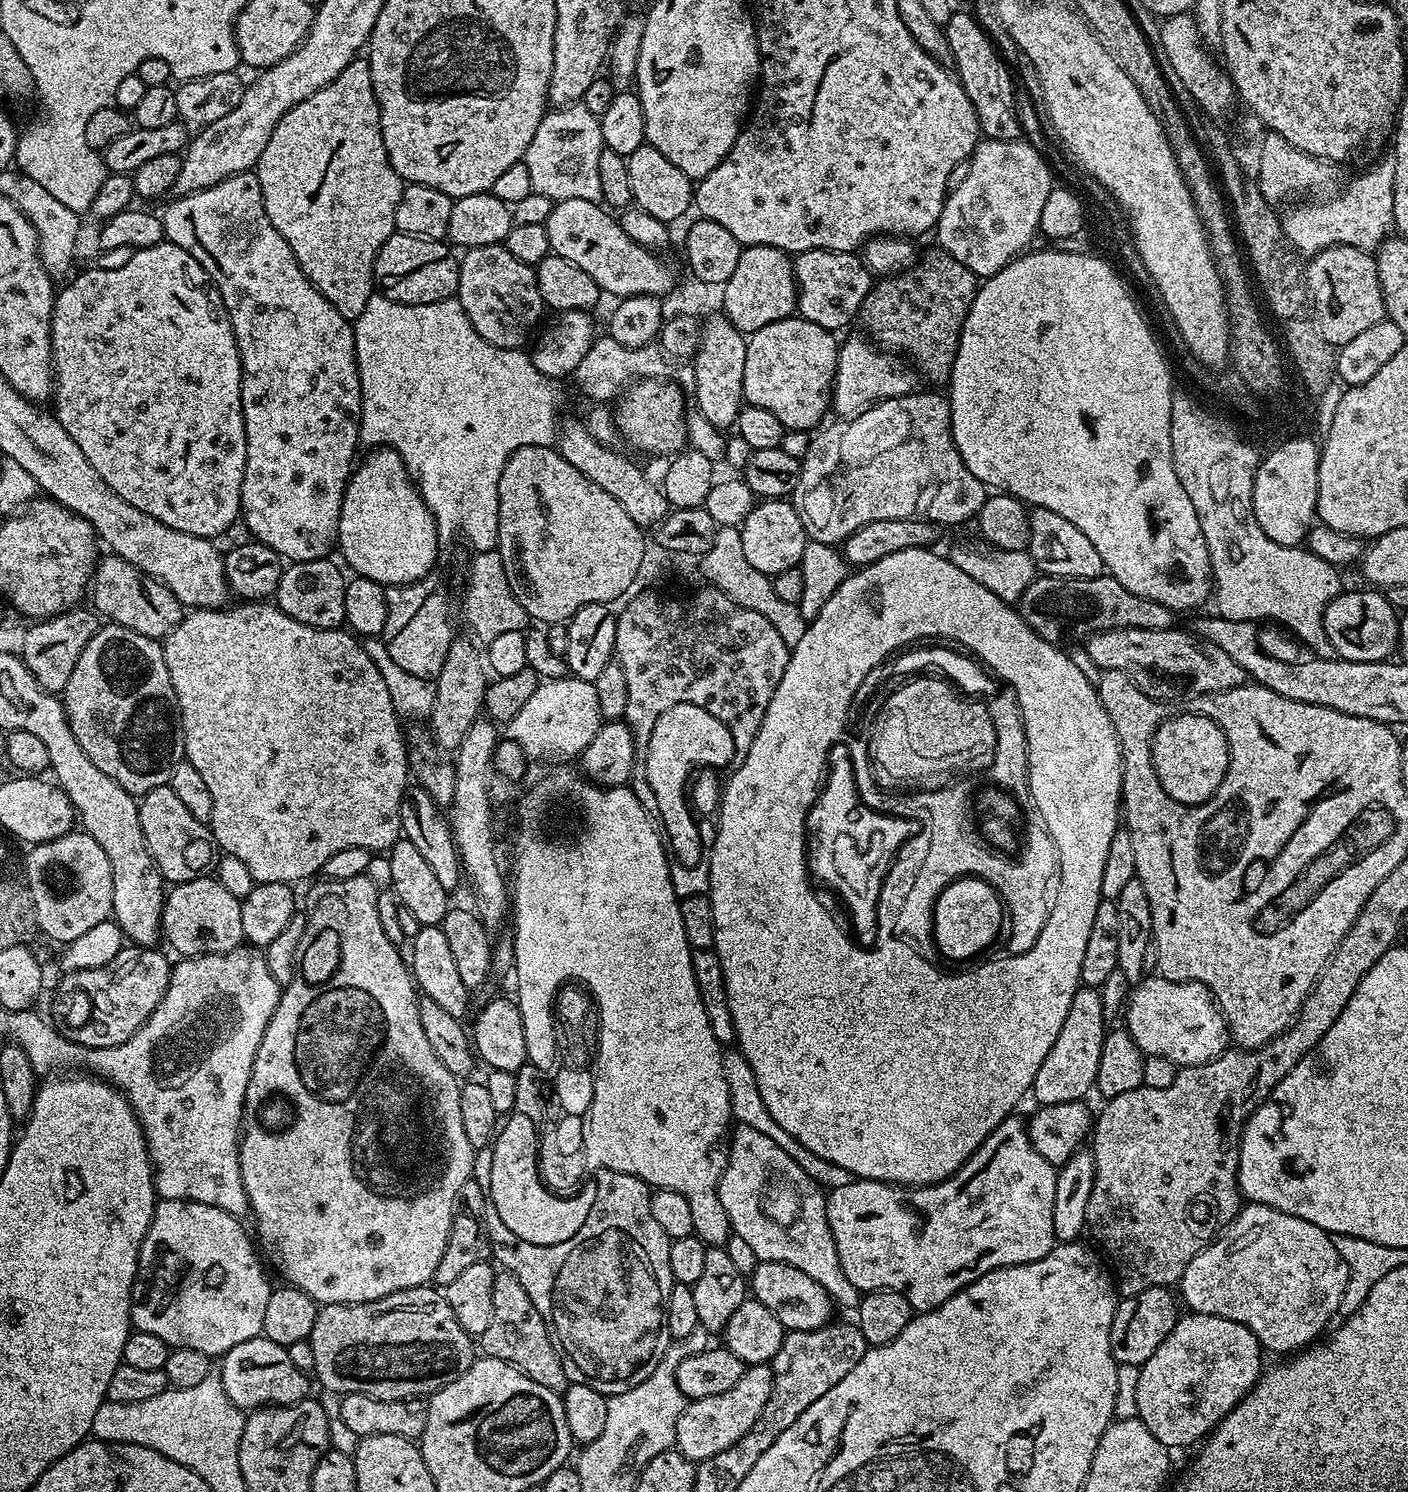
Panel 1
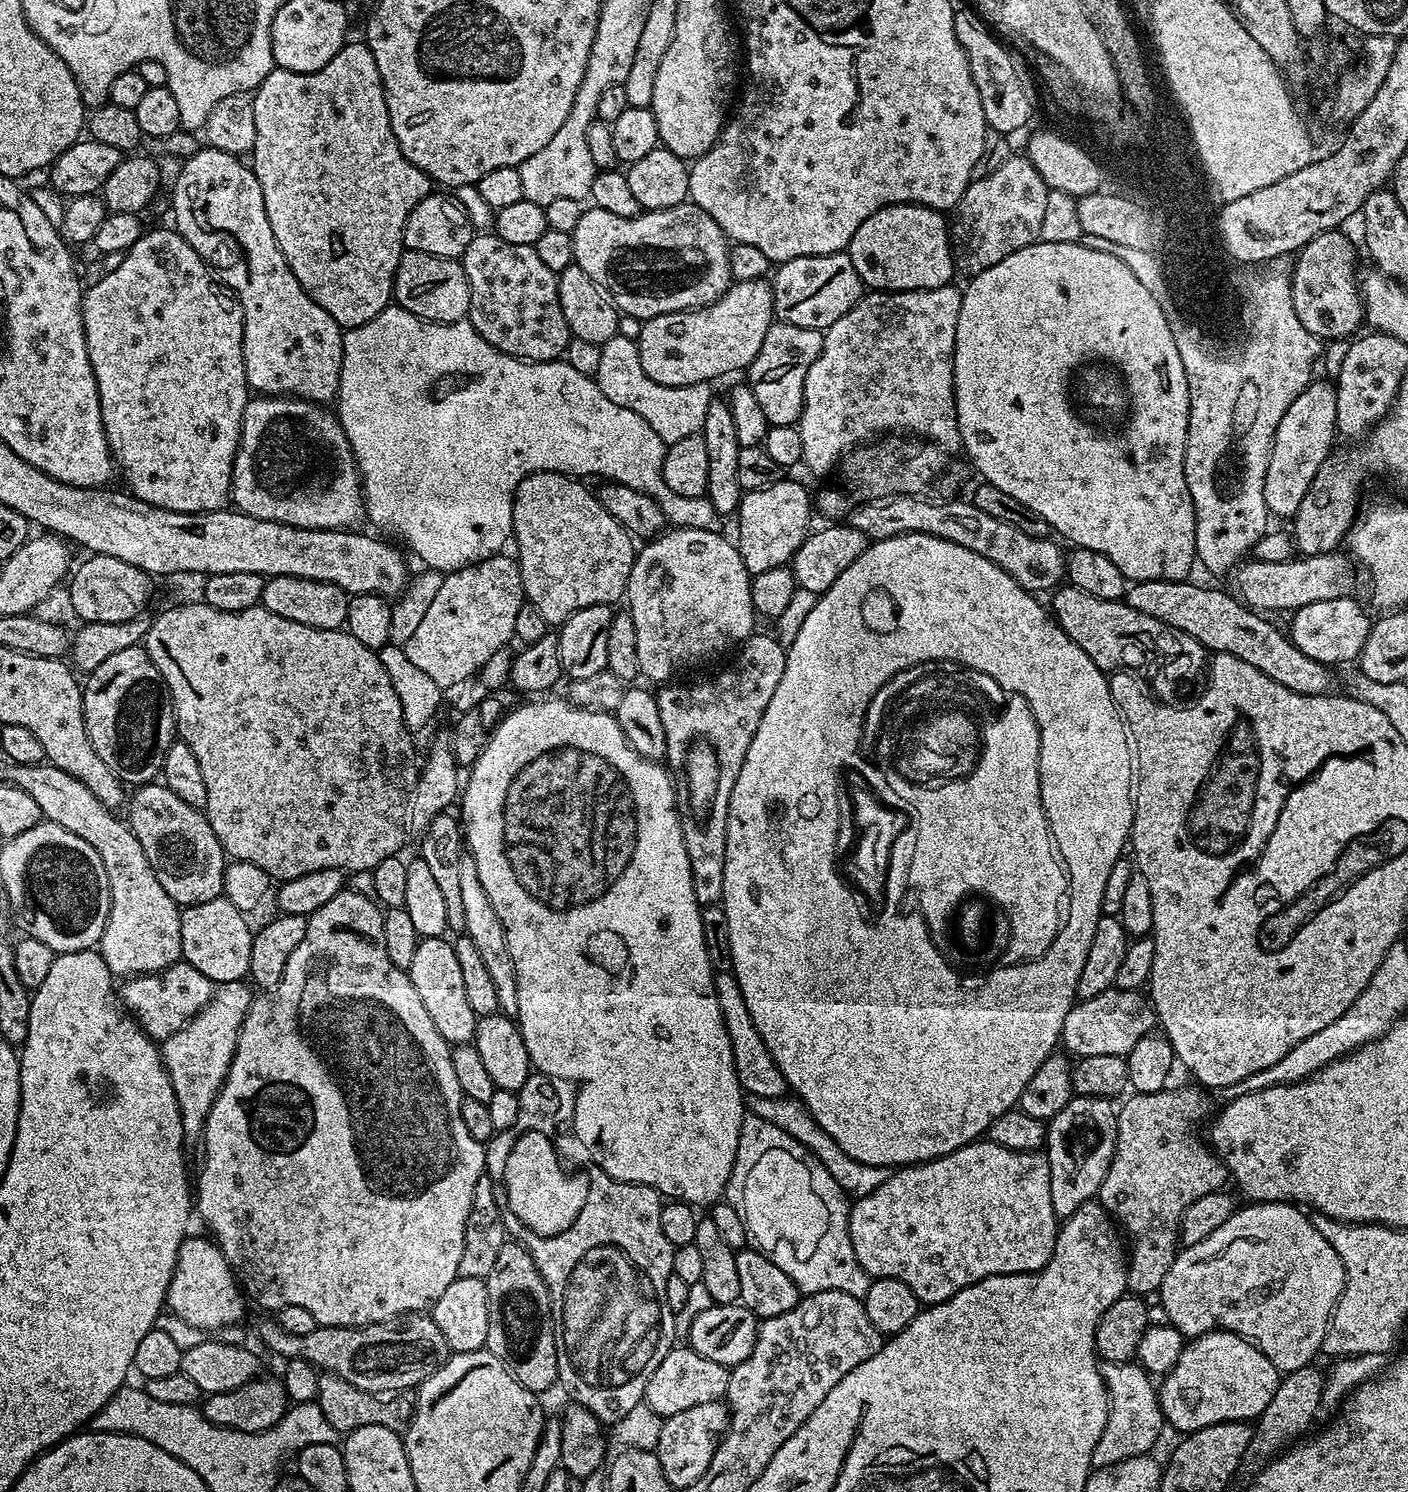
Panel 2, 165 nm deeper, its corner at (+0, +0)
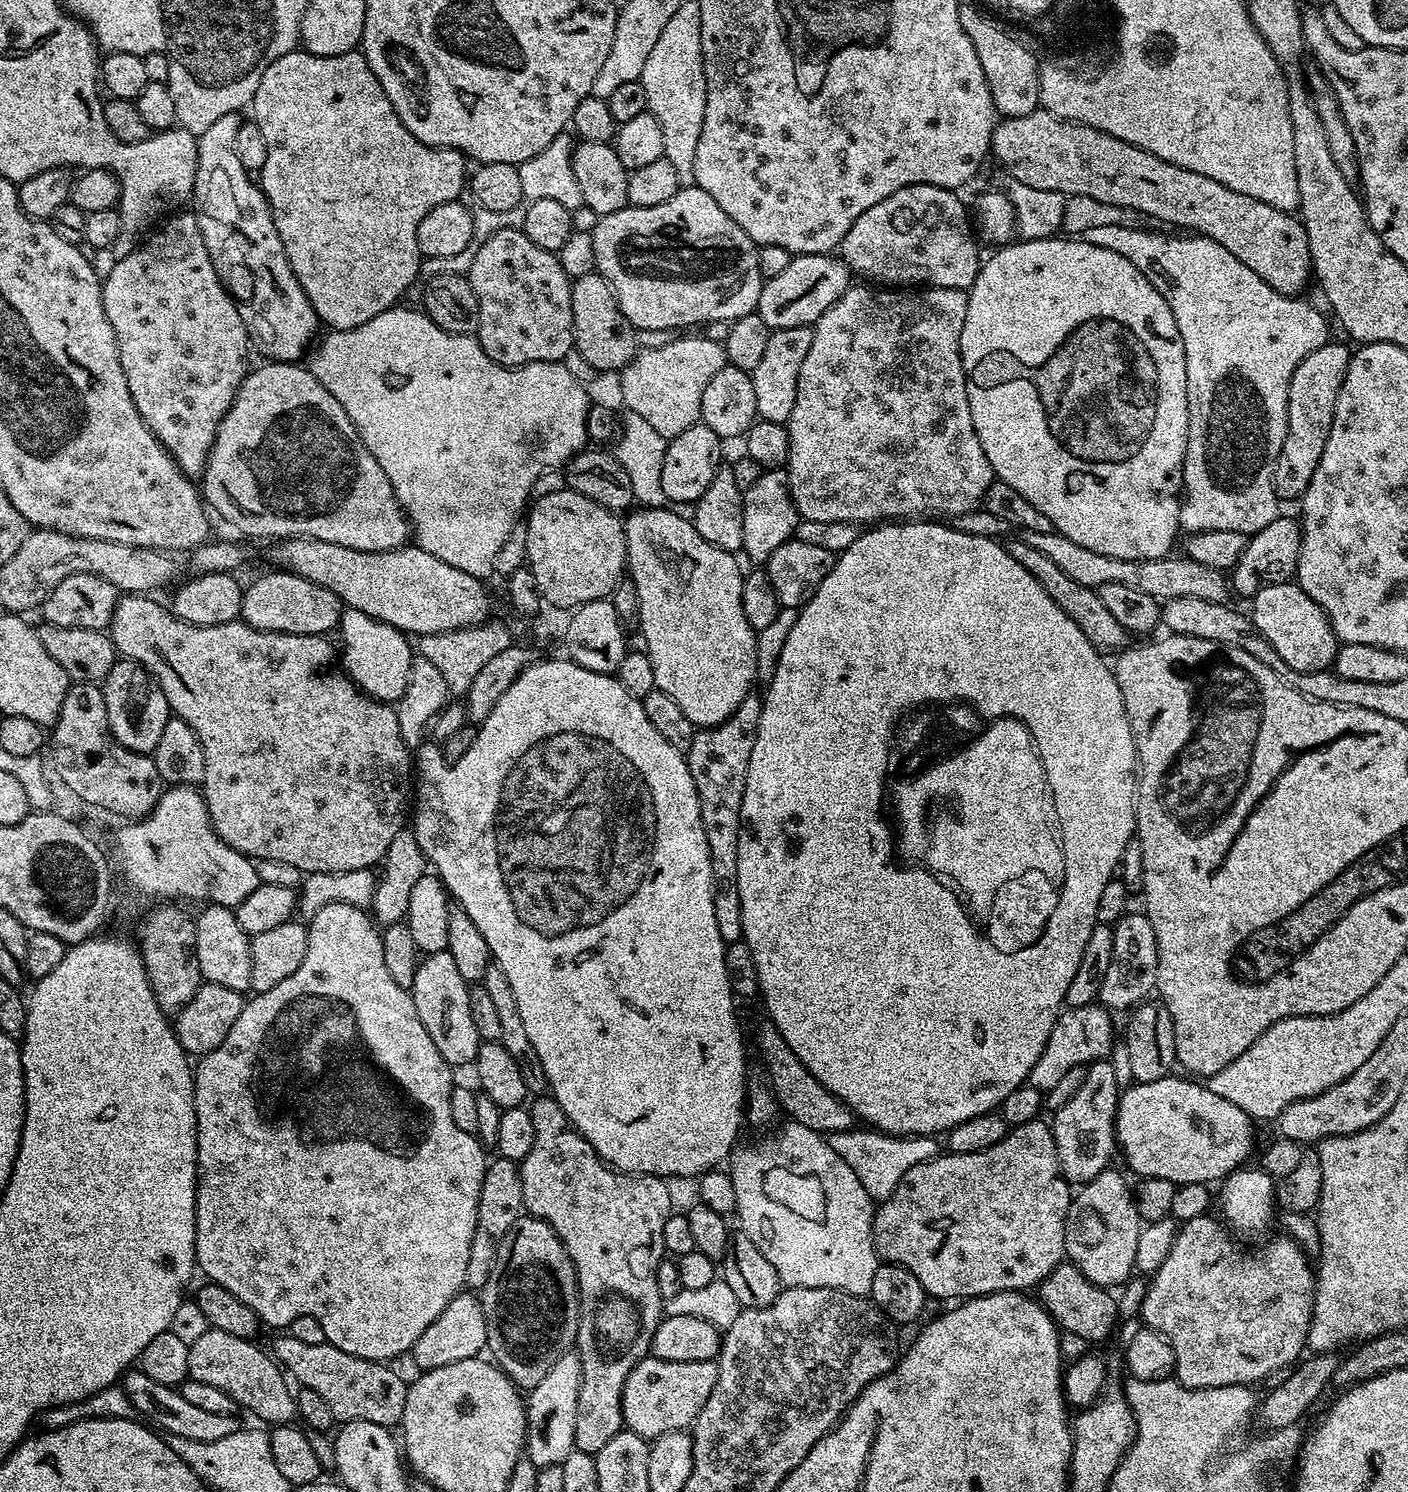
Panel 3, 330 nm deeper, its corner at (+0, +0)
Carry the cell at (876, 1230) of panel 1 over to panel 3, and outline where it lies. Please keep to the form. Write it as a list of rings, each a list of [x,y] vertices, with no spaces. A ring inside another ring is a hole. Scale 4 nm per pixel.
[[[1037,1118],[1025,1124],[1015,1125],[1008,1135],[1002,1138],[1002,1142],[998,1142],[981,1152],[971,1152],[970,1154],[958,1154],[957,1152],[937,1154],[932,1160],[927,1160],[911,1168],[907,1174],[906,1182],[900,1184],[894,1190],[892,1197],[883,1201],[875,1209],[872,1217],[872,1241],[876,1243],[877,1257],[881,1261],[890,1264],[900,1264],[902,1267],[910,1269],[914,1274],[914,1278],[918,1278],[918,1282],[922,1282],[924,1291],[929,1297],[937,1296],[940,1300],[952,1300],[948,1302],[956,1302],[961,1298],[985,1296],[991,1292],[1032,1290],[1039,1286],[1065,1259],[1064,1235],[1066,1234],[1066,1214],[1070,1210],[1074,1195],[1068,1181],[1060,1173],[1058,1150],[1054,1146],[1052,1129],[1045,1121],[1044,1124],[1042,1121],[1043,1119]]]

